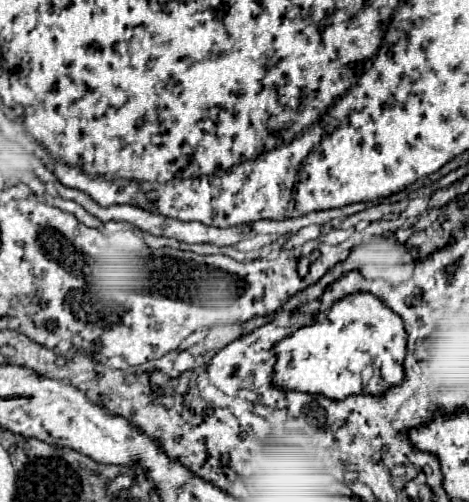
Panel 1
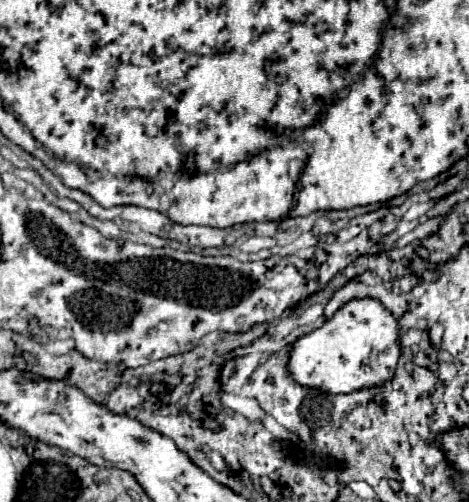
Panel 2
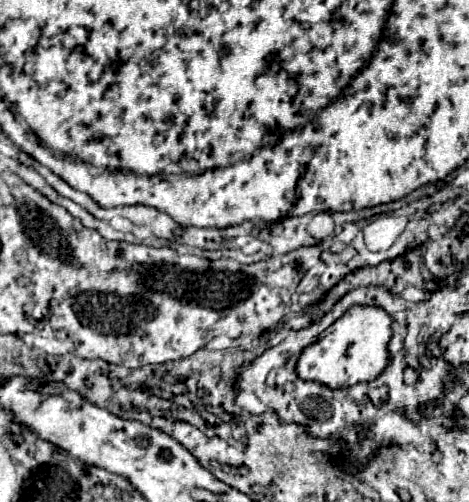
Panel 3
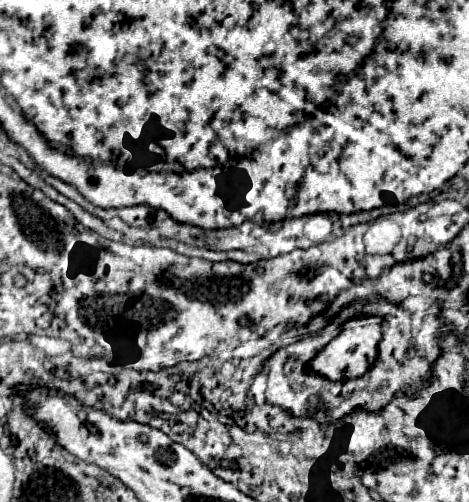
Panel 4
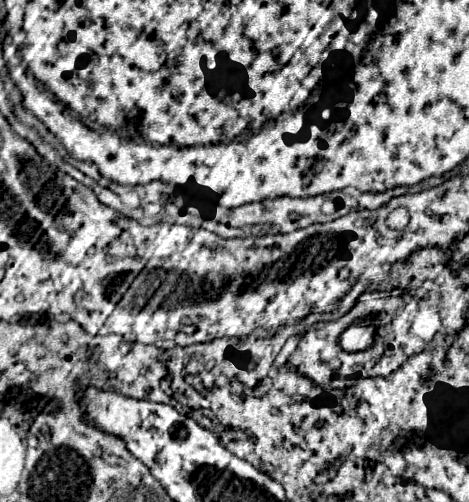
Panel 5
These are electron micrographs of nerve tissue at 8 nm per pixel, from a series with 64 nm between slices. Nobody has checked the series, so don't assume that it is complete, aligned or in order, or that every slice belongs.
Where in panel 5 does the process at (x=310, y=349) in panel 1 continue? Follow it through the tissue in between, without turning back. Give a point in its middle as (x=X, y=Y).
(x=362, y=335)

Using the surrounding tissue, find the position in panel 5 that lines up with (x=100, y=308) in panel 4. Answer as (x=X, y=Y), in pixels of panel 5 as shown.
(x=115, y=283)

